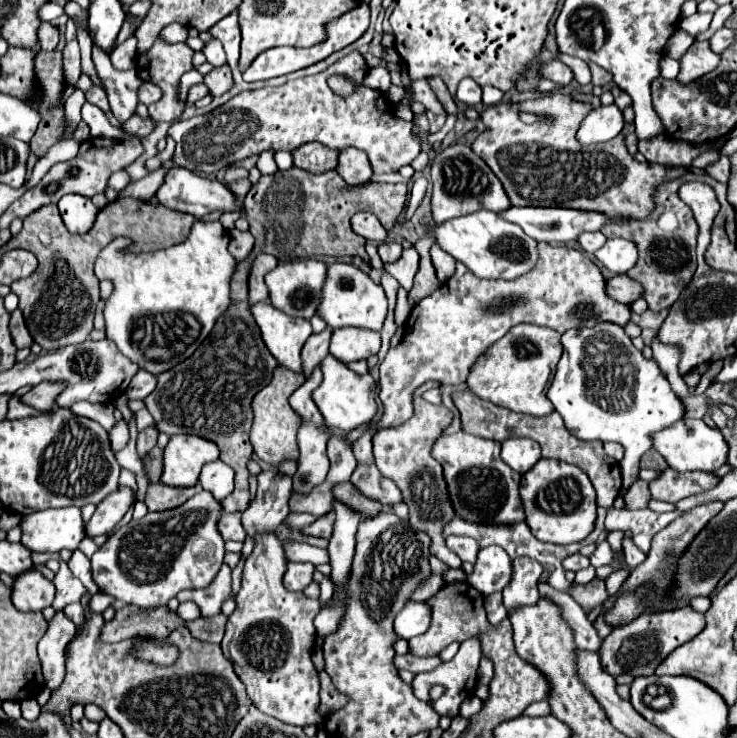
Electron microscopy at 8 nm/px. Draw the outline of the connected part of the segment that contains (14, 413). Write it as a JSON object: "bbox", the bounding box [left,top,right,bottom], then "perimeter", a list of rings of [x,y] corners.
{"bbox":[7,396,37,420],"perimeter":[[[11,396],[11,400],[9,400],[9,412],[7,412],[7,418],[9,420],[13,420],[13,418],[25,418],[25,416],[33,416],[33,414],[37,414],[37,410],[35,408],[31,408],[31,406],[25,406],[23,402],[21,402],[21,398],[19,396]]]}

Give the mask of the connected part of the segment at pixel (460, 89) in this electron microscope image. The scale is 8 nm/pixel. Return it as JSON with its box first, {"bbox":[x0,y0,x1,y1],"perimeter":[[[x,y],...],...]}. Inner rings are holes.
{"bbox":[457,78,481,106],"perimeter":[[[463,78],[457,86],[457,98],[467,106],[477,106],[481,102],[481,88],[473,78]]]}

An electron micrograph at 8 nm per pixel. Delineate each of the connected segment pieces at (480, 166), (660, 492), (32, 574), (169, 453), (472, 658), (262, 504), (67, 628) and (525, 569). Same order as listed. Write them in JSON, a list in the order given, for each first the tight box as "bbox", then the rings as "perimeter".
[{"bbox":[431,144,511,222],"perimeter":[[[455,144],[445,150],[441,150],[431,166],[431,182],[433,182],[433,198],[431,198],[431,210],[433,220],[447,222],[451,218],[467,216],[471,212],[477,212],[481,208],[493,210],[501,214],[503,210],[511,208],[511,200],[507,198],[503,184],[499,178],[491,172],[491,168],[465,144]]]},{"bbox":[649,470,721,502],"perimeter":[[[663,470],[661,478],[649,484],[651,496],[661,502],[679,502],[687,496],[709,492],[721,482],[719,476],[707,472],[677,472],[677,470]]]},{"bbox":[11,570,55,612],"perimeter":[[[29,570],[15,578],[11,600],[21,612],[37,612],[53,604],[55,586],[37,570]]]},{"bbox":[161,436,219,486],"perimeter":[[[173,436],[165,446],[161,482],[167,486],[195,486],[201,466],[219,458],[219,446],[199,436]]]},{"bbox":[413,636,481,716],"perimeter":[[[473,636],[473,638],[463,640],[463,642],[461,642],[461,648],[459,648],[459,652],[455,654],[453,660],[449,660],[449,662],[437,666],[437,668],[431,670],[431,672],[417,674],[417,676],[415,676],[415,680],[413,680],[413,692],[415,692],[415,696],[417,696],[419,700],[431,702],[431,698],[429,698],[429,690],[431,690],[431,686],[439,684],[439,686],[445,688],[445,692],[443,692],[443,696],[441,696],[439,700],[431,702],[431,706],[433,706],[441,716],[457,716],[457,714],[459,714],[459,706],[461,706],[461,702],[463,702],[465,698],[469,698],[469,696],[475,694],[479,658],[481,658],[481,642],[479,642],[479,638]]]},{"bbox":[241,472,291,558],"perimeter":[[[261,472],[257,476],[257,496],[243,512],[243,528],[247,530],[245,546],[241,550],[243,558],[249,558],[255,546],[255,534],[267,534],[275,530],[287,516],[291,478],[279,472]]]},{"bbox":[39,612,77,692],"perimeter":[[[57,612],[55,618],[49,622],[45,636],[39,642],[39,660],[43,666],[45,686],[53,692],[61,686],[65,674],[65,656],[63,650],[71,636],[75,634],[77,626],[63,614]]]},{"bbox":[503,558,541,612],"perimeter":[[[531,558],[513,560],[513,578],[507,590],[503,590],[503,604],[507,612],[515,606],[531,606],[539,600],[537,582],[541,576],[541,566]]]}]

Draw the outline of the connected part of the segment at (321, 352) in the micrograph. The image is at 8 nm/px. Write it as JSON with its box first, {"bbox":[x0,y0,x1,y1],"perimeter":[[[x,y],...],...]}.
{"bbox":[301,326,331,378],"perimeter":[[[327,326],[323,332],[319,334],[311,334],[309,340],[303,346],[301,358],[303,358],[303,370],[305,370],[305,378],[309,378],[311,370],[329,354],[329,342],[331,342],[331,326]]]}

